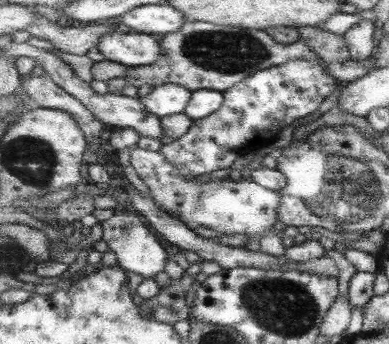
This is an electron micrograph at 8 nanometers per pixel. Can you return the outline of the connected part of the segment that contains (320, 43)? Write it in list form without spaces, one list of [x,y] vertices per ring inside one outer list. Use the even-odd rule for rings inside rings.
[[[317,26],[300,27],[299,30],[306,44],[326,62],[335,63],[352,59],[352,53],[344,35],[337,35]]]

